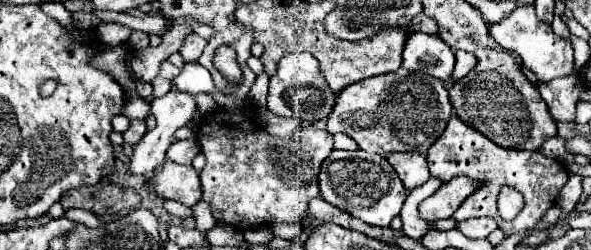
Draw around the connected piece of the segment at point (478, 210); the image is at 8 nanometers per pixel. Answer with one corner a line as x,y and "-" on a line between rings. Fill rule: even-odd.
455,114
449,118
447,128
441,134
441,138
427,152
427,162
429,162
431,176
441,178
443,182
449,181
450,178
459,176
459,174
485,180
483,186
479,186
479,190
475,190
475,194
471,194
471,198
467,198
461,204
461,208
453,214
453,218
467,220
467,218
477,218
477,216
491,216
499,222
499,228
505,230
507,234
531,230
543,218
545,210
549,210
555,204
557,194
561,192
561,188
565,186
565,182
569,178
565,168
557,160
547,158
537,150
535,152
505,150
505,148
493,144
481,132
475,132
471,126
467,126
463,120
459,120
-
505,184
511,188
517,188
525,196
525,208
511,222
503,220
497,212
499,186
505,186

